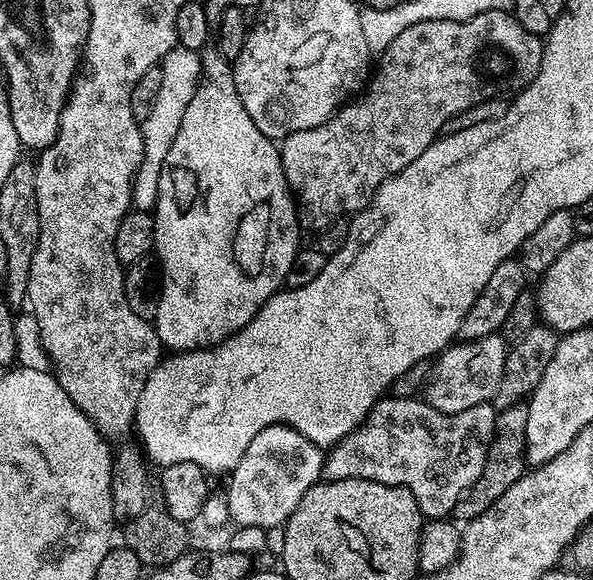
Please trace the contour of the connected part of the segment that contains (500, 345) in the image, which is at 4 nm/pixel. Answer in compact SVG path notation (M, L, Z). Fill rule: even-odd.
M499 332L472 342L456 341L434 359L425 400L442 414L465 412L465 408L477 408L477 404L491 402L497 392L497 384L501 384L501 372L505 372L508 349L508 339Z

